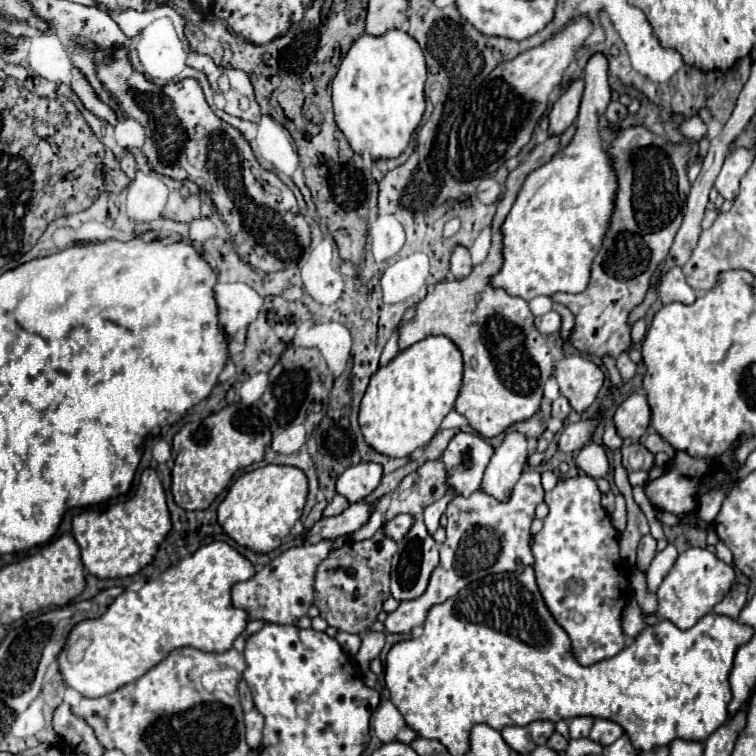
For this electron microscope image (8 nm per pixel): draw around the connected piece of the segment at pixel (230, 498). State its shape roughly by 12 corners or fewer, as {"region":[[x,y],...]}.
{"region":[[269,464],[241,474],[217,522],[255,554],[301,518],[307,478]]}

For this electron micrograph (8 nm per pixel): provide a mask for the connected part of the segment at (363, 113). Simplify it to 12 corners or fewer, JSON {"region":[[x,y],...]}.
{"region":[[403,30],[363,34],[333,78],[339,130],[397,158],[419,126],[427,66]]}

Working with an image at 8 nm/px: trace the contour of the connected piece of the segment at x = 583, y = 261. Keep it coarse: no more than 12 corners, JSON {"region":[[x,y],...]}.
{"region":[[605,54],[573,140],[525,178],[493,288],[587,288],[617,190],[597,124]]}

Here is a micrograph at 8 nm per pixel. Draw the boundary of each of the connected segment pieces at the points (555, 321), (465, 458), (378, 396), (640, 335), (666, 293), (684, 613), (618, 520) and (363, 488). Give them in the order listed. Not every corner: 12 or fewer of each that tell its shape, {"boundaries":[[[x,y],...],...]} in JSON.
{"boundaries":[[[555,310],[535,318],[543,336],[561,328],[561,316]],[[457,432],[441,458],[447,486],[469,496],[481,486],[493,446]],[[429,336],[377,370],[359,426],[405,458],[453,410],[461,352]],[[645,318],[635,322],[631,329],[633,344],[643,341],[647,331]],[[679,266],[661,276],[663,304],[691,304],[697,294]],[[689,548],[657,590],[659,618],[693,628],[735,570]],[[619,492],[615,498],[615,512],[611,514],[613,526],[625,530],[625,500]],[[359,462],[337,480],[349,504],[369,496],[381,480],[381,466]]]}

